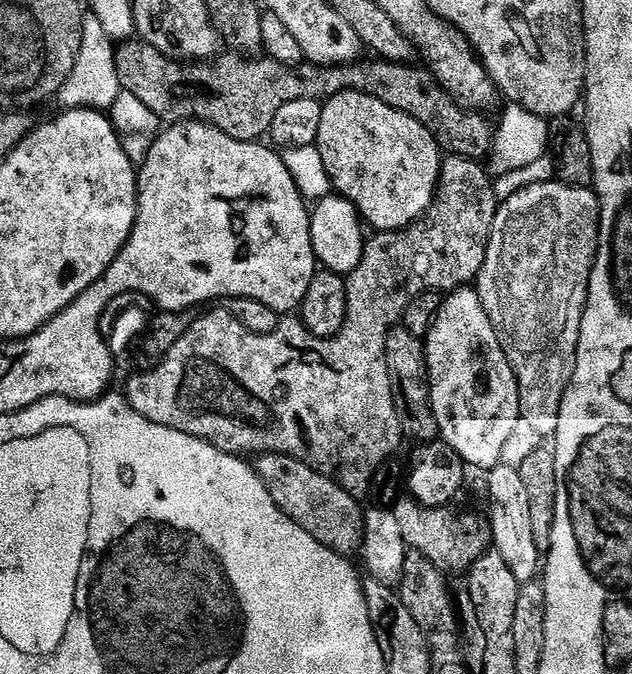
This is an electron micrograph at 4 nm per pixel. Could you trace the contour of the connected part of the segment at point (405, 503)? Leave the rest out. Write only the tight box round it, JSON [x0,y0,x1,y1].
[394,498,490,573]

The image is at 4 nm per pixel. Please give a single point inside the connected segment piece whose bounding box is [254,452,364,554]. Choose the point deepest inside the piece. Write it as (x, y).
(331, 515)

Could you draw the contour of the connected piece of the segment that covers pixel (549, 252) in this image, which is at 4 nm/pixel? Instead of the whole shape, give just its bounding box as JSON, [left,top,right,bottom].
[478,182,600,438]

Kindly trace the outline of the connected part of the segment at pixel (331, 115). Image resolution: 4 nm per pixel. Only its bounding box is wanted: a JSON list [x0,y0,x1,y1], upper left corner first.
[315,92,442,232]

